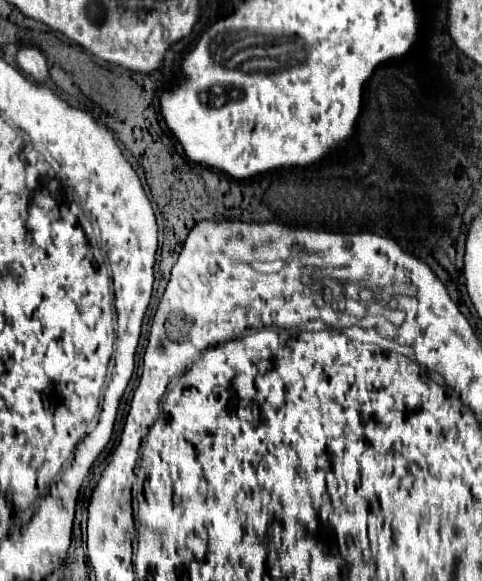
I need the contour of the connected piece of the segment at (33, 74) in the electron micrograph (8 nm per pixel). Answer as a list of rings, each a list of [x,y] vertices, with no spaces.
[[[21,47],[19,53],[17,53],[17,63],[37,83],[47,81],[49,69],[47,69],[47,61],[45,61],[45,57],[41,55],[39,49],[35,49],[35,47]]]

